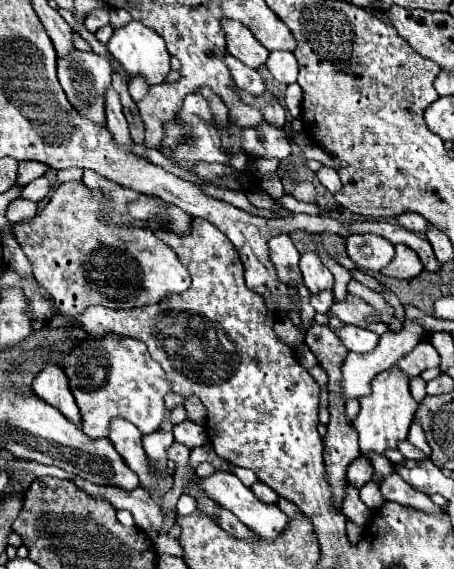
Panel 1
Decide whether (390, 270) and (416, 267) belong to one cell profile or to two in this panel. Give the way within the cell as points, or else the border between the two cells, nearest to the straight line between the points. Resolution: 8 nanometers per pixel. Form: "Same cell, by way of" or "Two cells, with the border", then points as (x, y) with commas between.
Same cell, by way of (403, 268)

